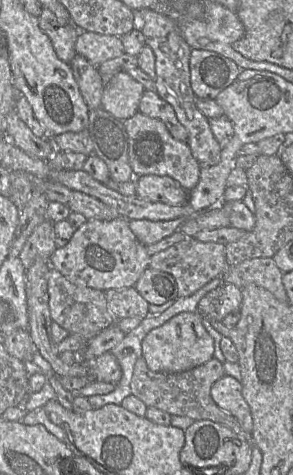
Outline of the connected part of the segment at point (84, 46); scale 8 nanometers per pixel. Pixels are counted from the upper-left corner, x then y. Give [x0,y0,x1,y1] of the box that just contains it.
[75,31,124,66]

